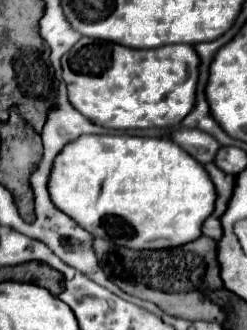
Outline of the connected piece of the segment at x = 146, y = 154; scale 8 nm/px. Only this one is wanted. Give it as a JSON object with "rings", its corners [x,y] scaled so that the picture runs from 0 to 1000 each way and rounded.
{"rings":[[[344,406],[279,430],[223,479],[190,552],[206,612],[352,703],[538,758],[733,745],[814,715],[814,679],[870,618],[870,564],[789,479],[684,418],[522,406]]]}

